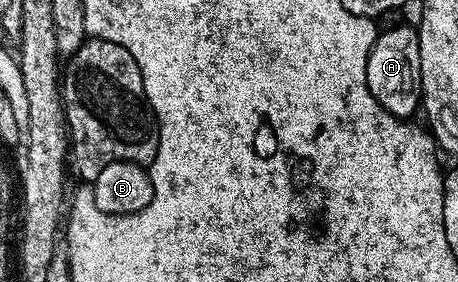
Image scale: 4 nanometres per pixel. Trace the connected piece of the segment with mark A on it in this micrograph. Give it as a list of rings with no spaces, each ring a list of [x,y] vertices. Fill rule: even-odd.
[[[414,25],[395,26],[376,37],[367,57],[367,87],[369,92],[395,118],[412,117],[414,110],[421,106],[423,89],[421,88],[421,48],[419,31]]]

